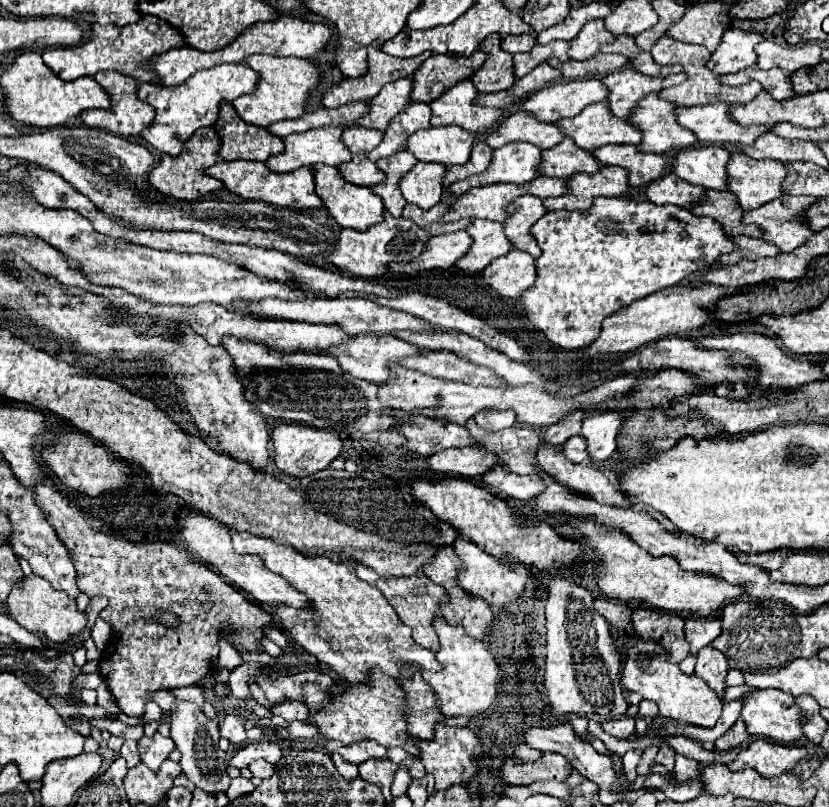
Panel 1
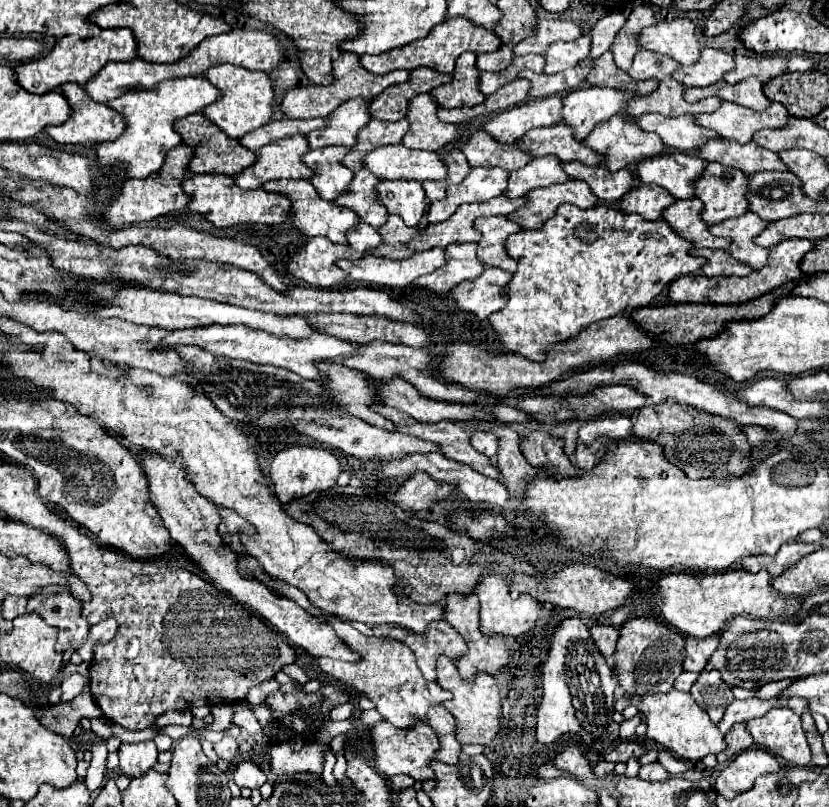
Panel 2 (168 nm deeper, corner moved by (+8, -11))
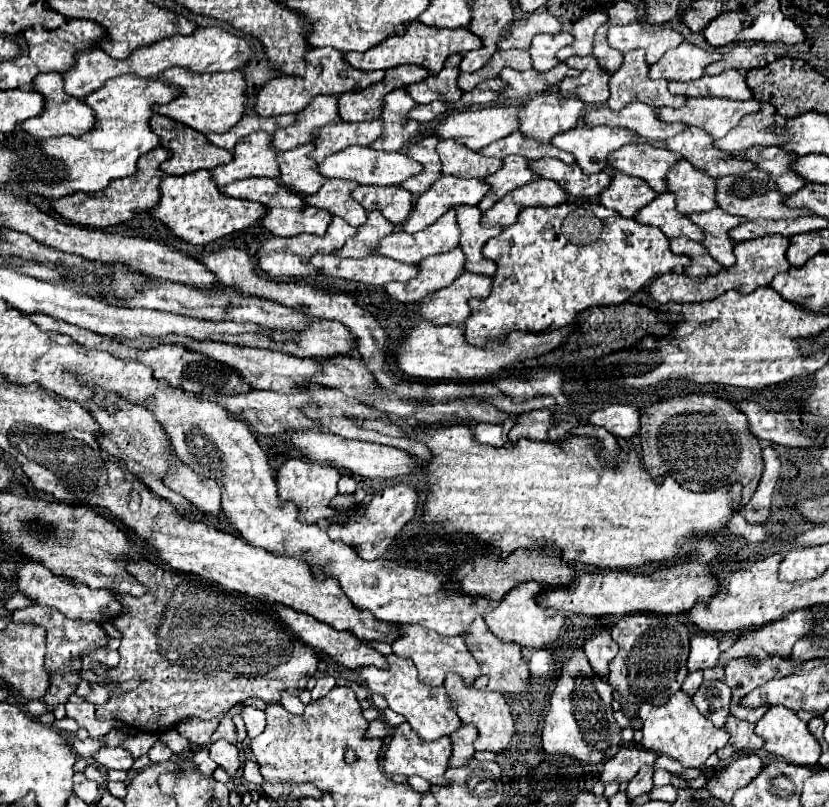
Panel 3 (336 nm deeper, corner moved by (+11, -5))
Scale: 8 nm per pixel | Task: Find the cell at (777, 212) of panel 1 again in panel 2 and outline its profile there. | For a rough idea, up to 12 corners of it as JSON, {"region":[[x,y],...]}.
{"region":[[744,213],[710,231],[730,237],[734,259],[754,271],[768,261],[768,247],[754,243],[768,227],[756,213]]}

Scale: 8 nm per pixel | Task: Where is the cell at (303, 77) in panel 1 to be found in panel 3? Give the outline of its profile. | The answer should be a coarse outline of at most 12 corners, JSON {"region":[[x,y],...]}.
{"region":[[239,71],[157,75],[181,87],[155,113],[201,133],[225,133],[245,109]]}

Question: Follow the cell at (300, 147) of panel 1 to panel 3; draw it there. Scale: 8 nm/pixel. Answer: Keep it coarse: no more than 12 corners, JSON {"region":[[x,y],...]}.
{"region":[[265,131],[245,135],[233,161],[211,169],[217,185],[277,179],[277,151]]}

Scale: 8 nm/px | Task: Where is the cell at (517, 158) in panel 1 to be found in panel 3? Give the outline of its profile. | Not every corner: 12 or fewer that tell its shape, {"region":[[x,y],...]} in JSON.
{"region":[[441,177],[403,223],[417,233],[455,205],[477,205],[481,179]]}

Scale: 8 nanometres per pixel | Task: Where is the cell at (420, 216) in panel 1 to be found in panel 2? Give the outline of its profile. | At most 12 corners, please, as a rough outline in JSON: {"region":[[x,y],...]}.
{"region":[[390,215],[380,227],[384,245],[374,255],[404,259],[414,255],[408,241],[420,233]]}

